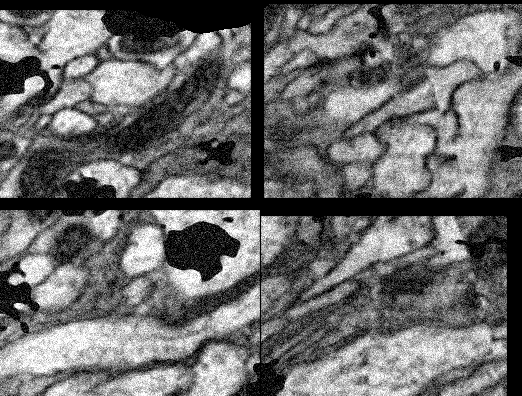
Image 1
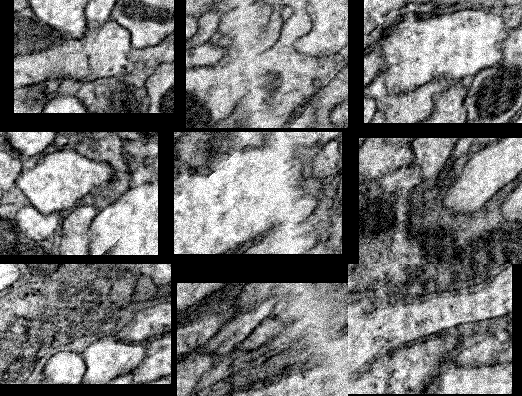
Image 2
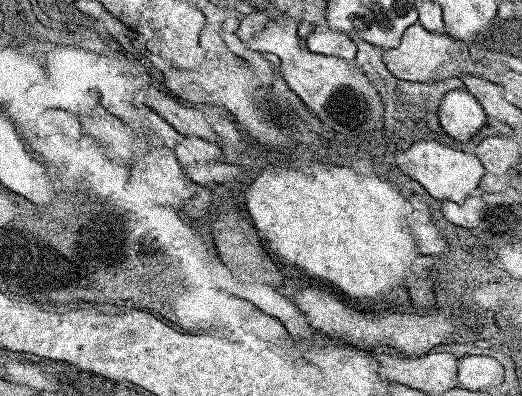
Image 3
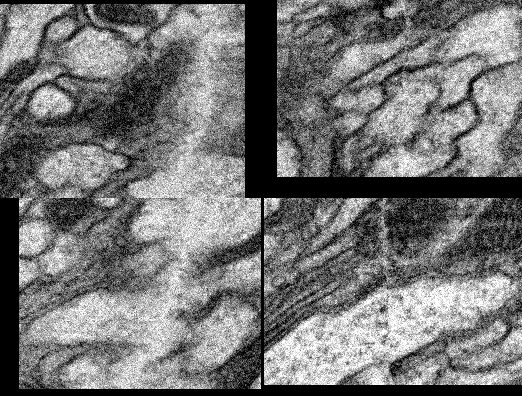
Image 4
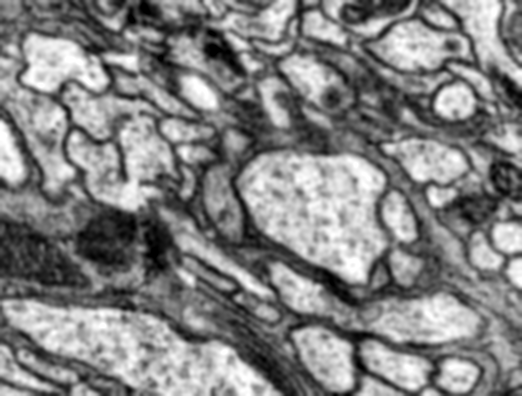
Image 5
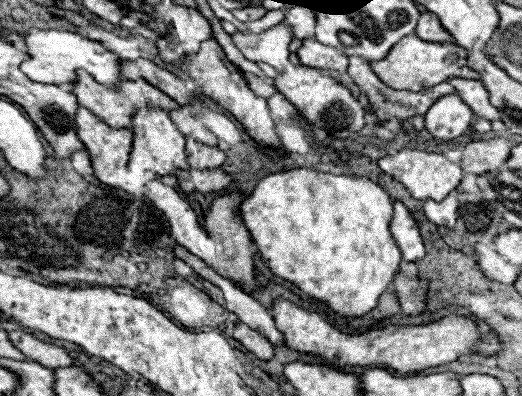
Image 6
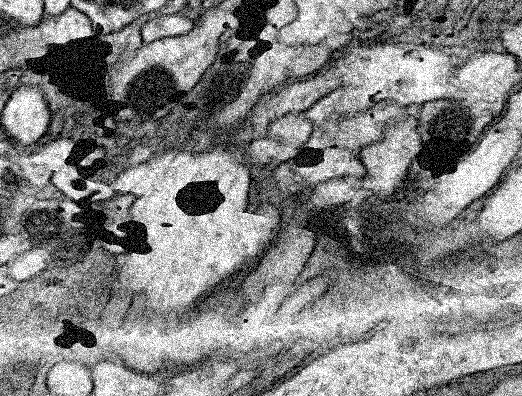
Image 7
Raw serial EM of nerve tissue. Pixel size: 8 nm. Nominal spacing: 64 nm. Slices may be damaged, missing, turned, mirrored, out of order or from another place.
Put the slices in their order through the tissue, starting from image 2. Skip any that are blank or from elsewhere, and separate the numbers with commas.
2, 7, 3, 6, 5, 4, 1

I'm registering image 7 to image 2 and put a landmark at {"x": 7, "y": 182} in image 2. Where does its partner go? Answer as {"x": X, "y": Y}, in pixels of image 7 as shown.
{"x": 42, "y": 180}

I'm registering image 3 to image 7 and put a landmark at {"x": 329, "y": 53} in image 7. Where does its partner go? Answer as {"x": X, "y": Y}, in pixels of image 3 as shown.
{"x": 167, "y": 77}

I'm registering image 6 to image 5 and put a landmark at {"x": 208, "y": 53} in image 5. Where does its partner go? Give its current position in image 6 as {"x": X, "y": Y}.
{"x": 213, "y": 71}

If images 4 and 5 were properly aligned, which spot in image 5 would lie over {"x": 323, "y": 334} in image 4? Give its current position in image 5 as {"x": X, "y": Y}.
{"x": 206, "y": 361}

